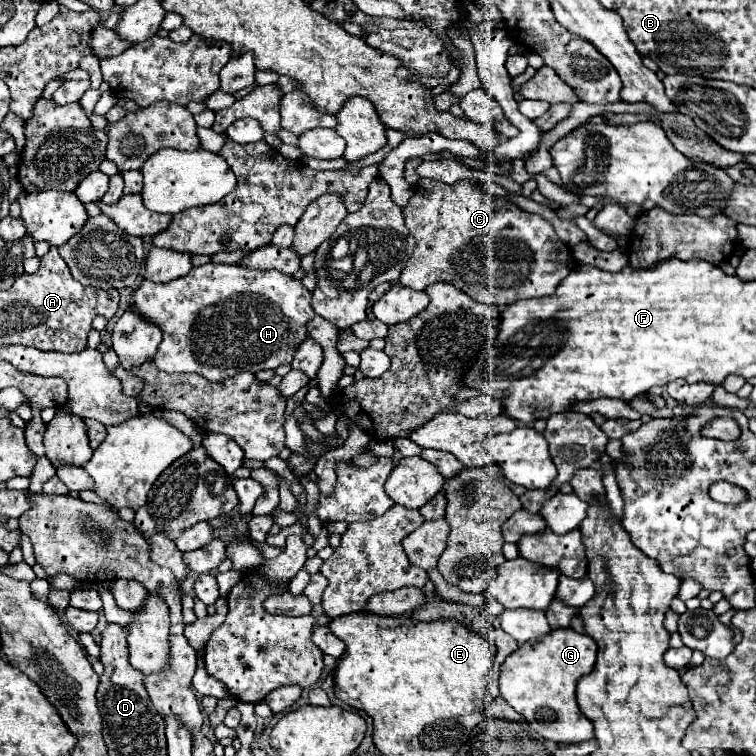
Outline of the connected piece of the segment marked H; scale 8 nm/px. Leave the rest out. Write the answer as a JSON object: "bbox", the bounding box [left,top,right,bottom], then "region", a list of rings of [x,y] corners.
{"bbox":[128,263,314,381],"region":[[[206,263],[202,267],[192,267],[188,275],[178,277],[170,283],[150,283],[150,281],[142,281],[140,287],[132,293],[128,307],[138,313],[142,319],[146,319],[148,323],[156,325],[162,329],[162,341],[158,345],[158,351],[154,355],[154,365],[164,371],[164,373],[198,373],[202,377],[206,377],[208,381],[224,381],[228,377],[238,375],[240,371],[248,371],[248,373],[258,373],[262,369],[276,369],[278,365],[290,365],[294,359],[294,351],[298,349],[298,345],[308,337],[306,331],[306,323],[314,317],[314,309],[310,305],[312,293],[300,283],[294,281],[290,275],[282,275],[280,271],[248,271],[246,267],[238,267],[238,265],[216,265],[216,263]]]}

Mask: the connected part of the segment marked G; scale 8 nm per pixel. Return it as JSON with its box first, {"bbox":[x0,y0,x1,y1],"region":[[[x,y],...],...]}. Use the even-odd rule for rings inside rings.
{"bbox":[500,629,598,743],"region":[[[556,629],[548,635],[520,645],[500,667],[500,695],[520,713],[530,727],[554,743],[580,743],[594,737],[590,719],[576,703],[576,681],[588,675],[596,663],[598,645],[574,629]]]}

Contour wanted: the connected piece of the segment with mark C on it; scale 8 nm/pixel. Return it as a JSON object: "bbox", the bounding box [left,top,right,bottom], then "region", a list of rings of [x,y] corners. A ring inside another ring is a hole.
{"bbox":[400,179,574,309],"region":[[[420,179],[412,199],[402,211],[406,217],[406,227],[416,237],[414,255],[400,275],[400,283],[410,289],[422,291],[436,281],[444,281],[452,283],[478,303],[488,303],[502,309],[520,299],[552,295],[556,285],[572,271],[574,257],[568,245],[560,243],[554,227],[546,219],[522,211],[520,207],[514,207],[504,199],[494,201],[492,197],[482,193],[480,185],[474,181],[444,185],[432,179]]]}

